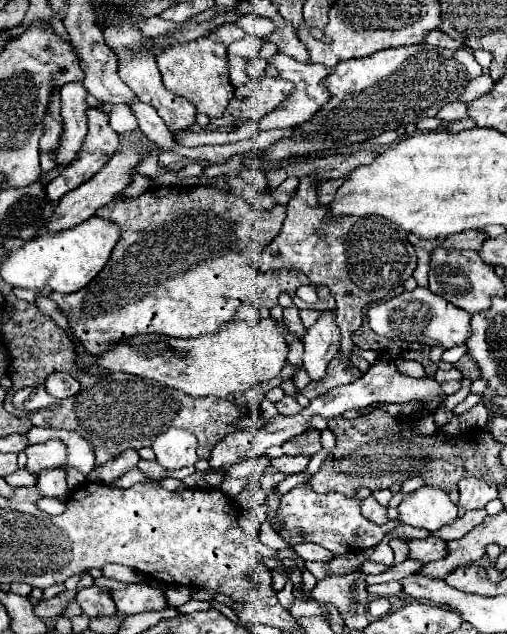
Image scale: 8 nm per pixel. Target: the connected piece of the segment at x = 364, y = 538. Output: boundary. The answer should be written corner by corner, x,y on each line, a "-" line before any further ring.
298,484
288,494
284,494
284,498
280,502
278,516
282,518
280,536
288,544
300,544
300,542
306,540
306,542
314,542
314,544
320,544
320,546
328,548
336,556
348,554
352,550
358,552
358,550
372,548
378,542
382,542
384,536
392,528
396,528
402,523
398,519
390,520
384,526
372,524
372,522
364,520
364,516
360,514
360,500
358,498
346,498
346,496
342,496
338,492
316,494
310,488
310,484

